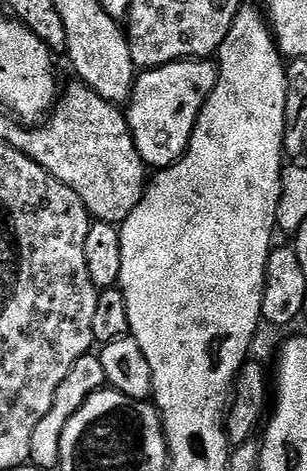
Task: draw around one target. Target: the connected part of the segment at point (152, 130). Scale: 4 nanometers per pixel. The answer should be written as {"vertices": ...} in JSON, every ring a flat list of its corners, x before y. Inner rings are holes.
{"vertices":[[210,58,182,59,169,65,143,69,136,74,131,98,125,107,127,127,151,169,172,167,187,151,197,117,217,85,219,68]]}

